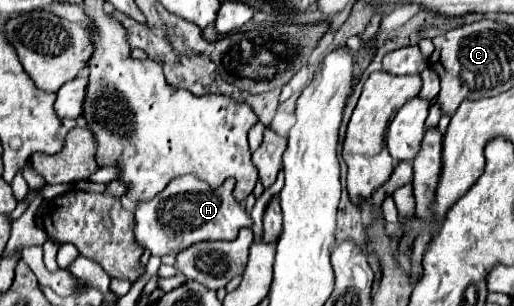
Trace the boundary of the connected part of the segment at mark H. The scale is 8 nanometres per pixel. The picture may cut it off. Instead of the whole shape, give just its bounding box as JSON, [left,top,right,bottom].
[135,176,251,256]

